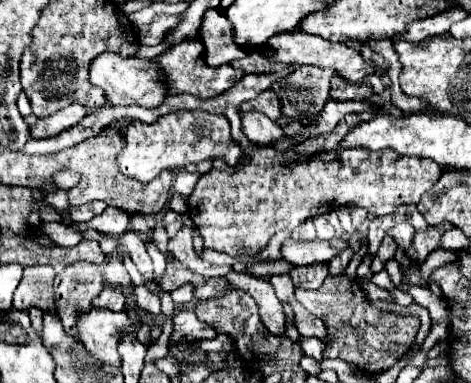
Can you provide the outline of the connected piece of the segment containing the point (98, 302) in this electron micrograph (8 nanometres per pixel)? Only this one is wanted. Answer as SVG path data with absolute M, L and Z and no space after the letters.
M107 287L93 299L93 307L105 307L105 309L111 309L111 311L123 311L125 295L117 287Z

